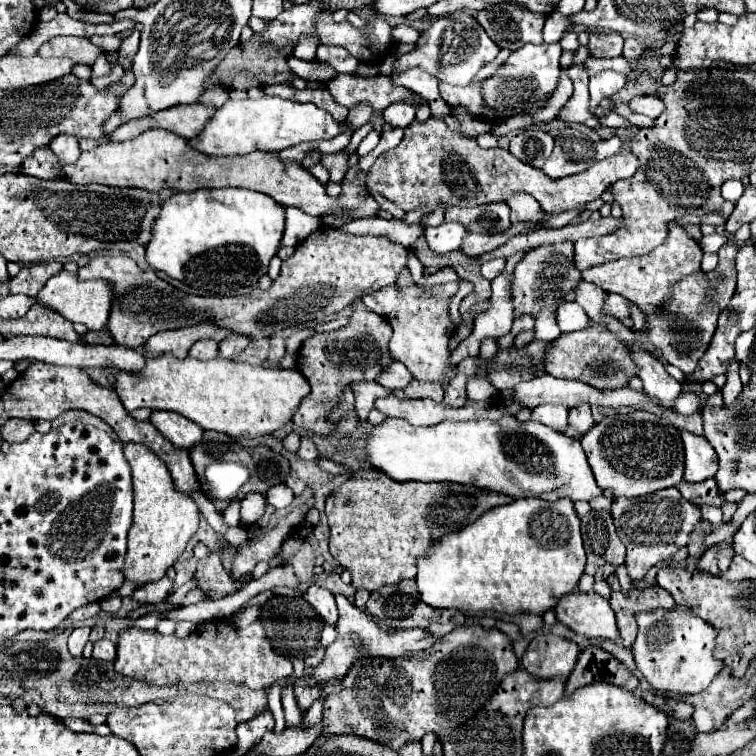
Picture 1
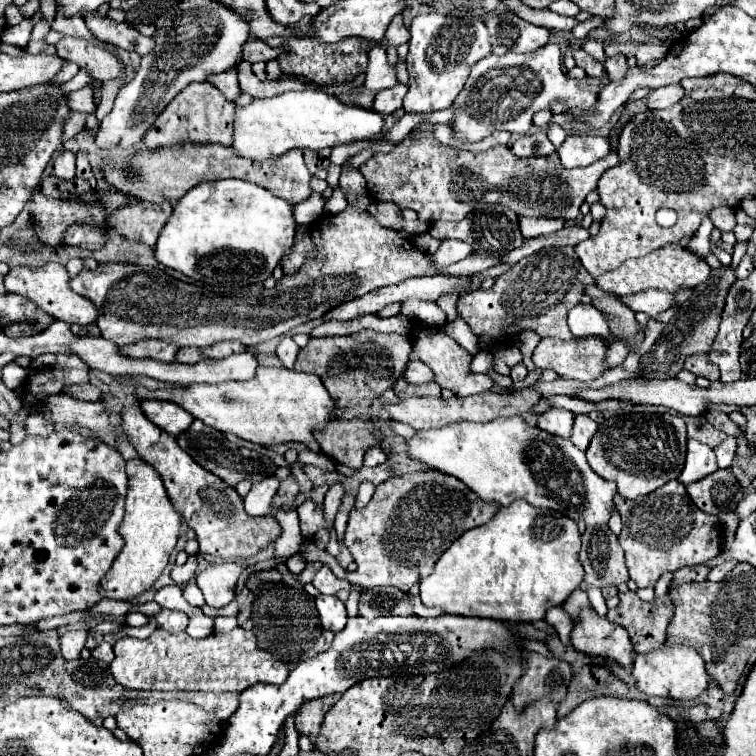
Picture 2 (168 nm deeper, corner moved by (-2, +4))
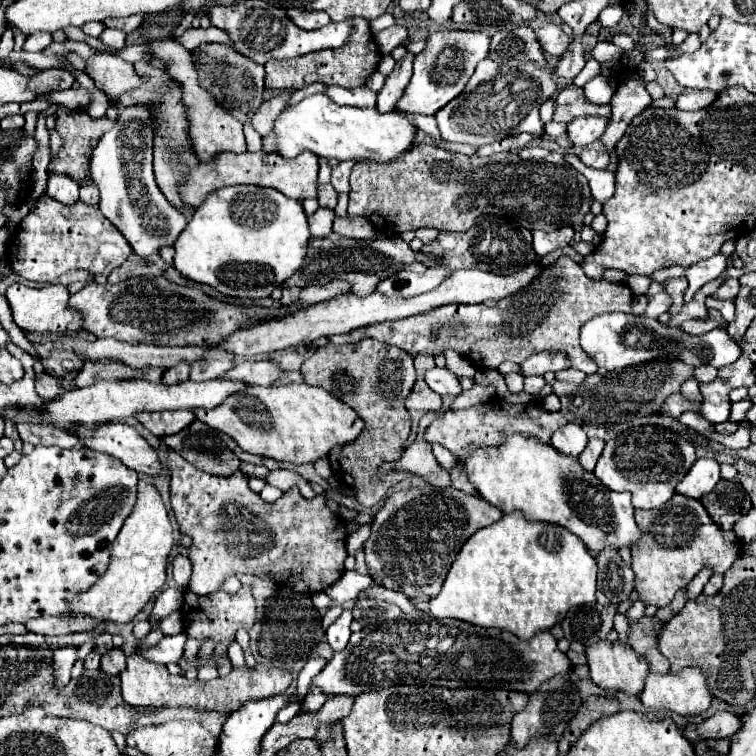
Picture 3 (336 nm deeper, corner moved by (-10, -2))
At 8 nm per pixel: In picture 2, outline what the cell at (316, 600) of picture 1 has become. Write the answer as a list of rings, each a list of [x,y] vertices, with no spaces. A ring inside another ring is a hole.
[[[318,596],[316,608],[324,630],[330,630],[336,634],[338,630],[342,630],[342,626],[346,626],[346,608],[338,596]]]

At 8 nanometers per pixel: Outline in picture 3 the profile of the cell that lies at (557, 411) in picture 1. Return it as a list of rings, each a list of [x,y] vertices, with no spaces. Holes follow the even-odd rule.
[[[574,422],[560,426],[552,436],[552,446],[570,456],[580,456],[580,452],[586,448],[586,442],[588,442],[586,432],[582,430],[582,426]]]

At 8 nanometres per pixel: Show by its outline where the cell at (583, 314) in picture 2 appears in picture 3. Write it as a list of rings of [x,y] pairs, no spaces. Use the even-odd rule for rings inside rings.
[[[608,312],[598,314],[580,328],[580,346],[588,356],[594,358],[594,362],[606,370],[622,370],[630,364],[656,360],[656,358],[680,358],[690,366],[710,364],[714,368],[722,368],[726,364],[732,364],[742,354],[740,346],[730,340],[726,330],[710,330],[702,336],[690,336],[682,332],[680,328],[670,328],[666,324],[660,324],[658,320],[634,316],[626,312]]]

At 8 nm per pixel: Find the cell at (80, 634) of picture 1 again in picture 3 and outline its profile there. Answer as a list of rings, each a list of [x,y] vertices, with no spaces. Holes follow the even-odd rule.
[[[64,646],[54,650],[54,672],[58,676],[58,688],[70,682],[70,672],[78,660],[78,646]]]

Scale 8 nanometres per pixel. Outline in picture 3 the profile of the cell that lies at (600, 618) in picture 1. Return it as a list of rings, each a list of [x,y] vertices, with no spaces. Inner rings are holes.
[[[596,642],[586,648],[590,678],[600,688],[624,690],[638,696],[642,692],[644,676],[648,672],[648,662],[638,656],[634,648],[622,642]]]

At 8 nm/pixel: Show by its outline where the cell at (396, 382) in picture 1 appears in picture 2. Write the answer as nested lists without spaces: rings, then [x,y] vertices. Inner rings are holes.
[[[410,360],[408,368],[404,372],[404,378],[410,384],[424,384],[424,382],[432,382],[434,380],[434,372],[420,360]]]

